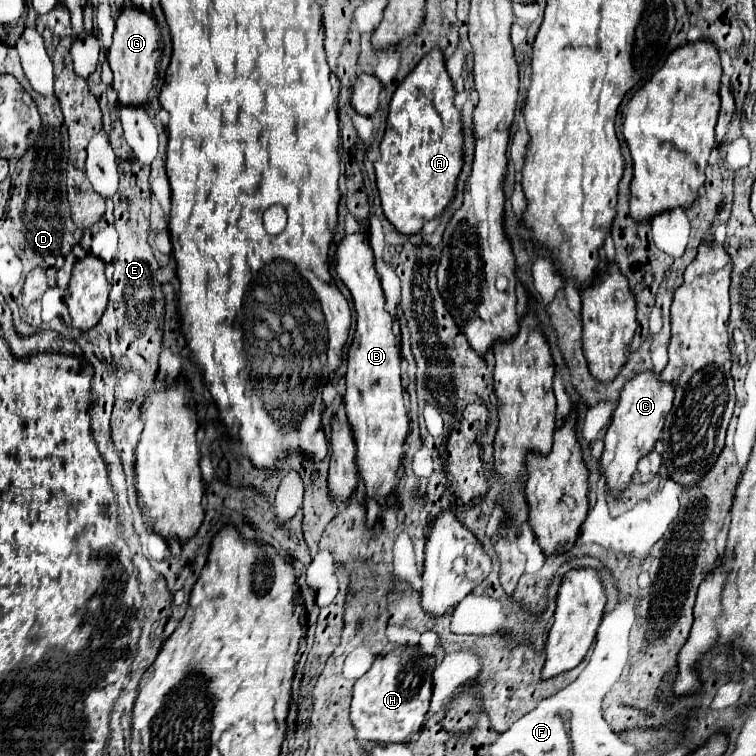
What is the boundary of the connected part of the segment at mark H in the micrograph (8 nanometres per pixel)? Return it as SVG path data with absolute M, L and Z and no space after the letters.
M394 648L382 658L376 658L372 668L356 680L354 684L354 698L350 708L350 720L356 730L356 740L360 742L362 752L370 752L376 744L408 744L412 740L412 734L416 734L422 728L424 716L430 706L432 696L432 670L434 660L424 658L414 648Z

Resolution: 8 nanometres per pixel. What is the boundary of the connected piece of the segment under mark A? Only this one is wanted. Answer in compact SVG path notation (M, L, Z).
M434 48L400 82L400 86L392 96L390 112L386 118L386 130L380 142L380 158L374 162L374 170L376 170L376 186L382 210L386 218L402 234L420 232L428 220L442 214L442 210L448 206L448 202L456 192L456 180L464 164L464 134L462 134L460 112L454 106L454 94L456 94L454 84L446 72L444 56L440 48Z

